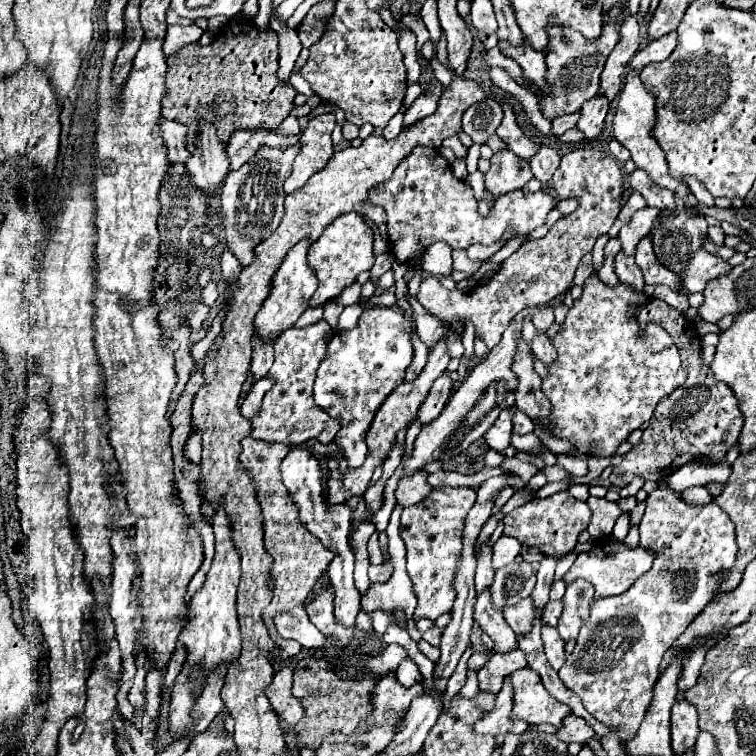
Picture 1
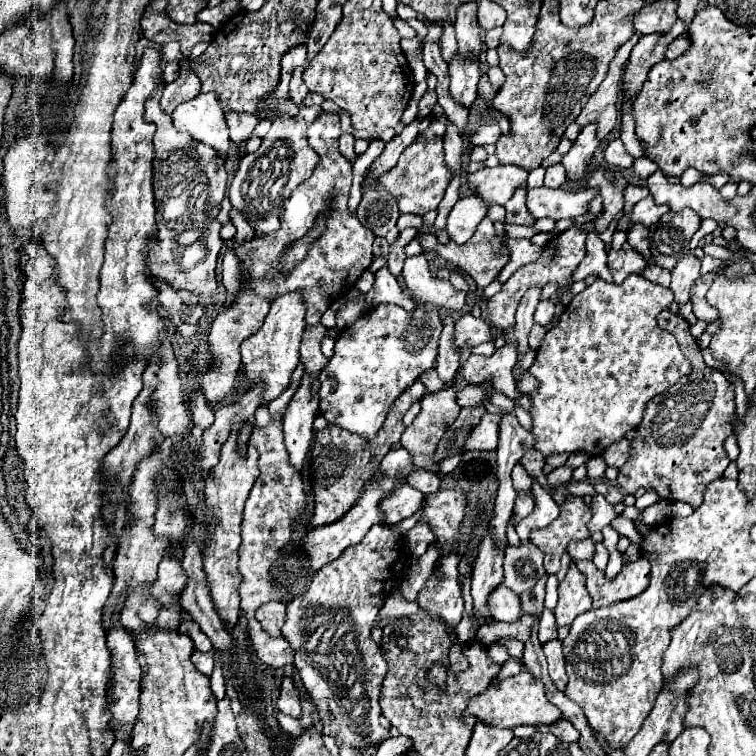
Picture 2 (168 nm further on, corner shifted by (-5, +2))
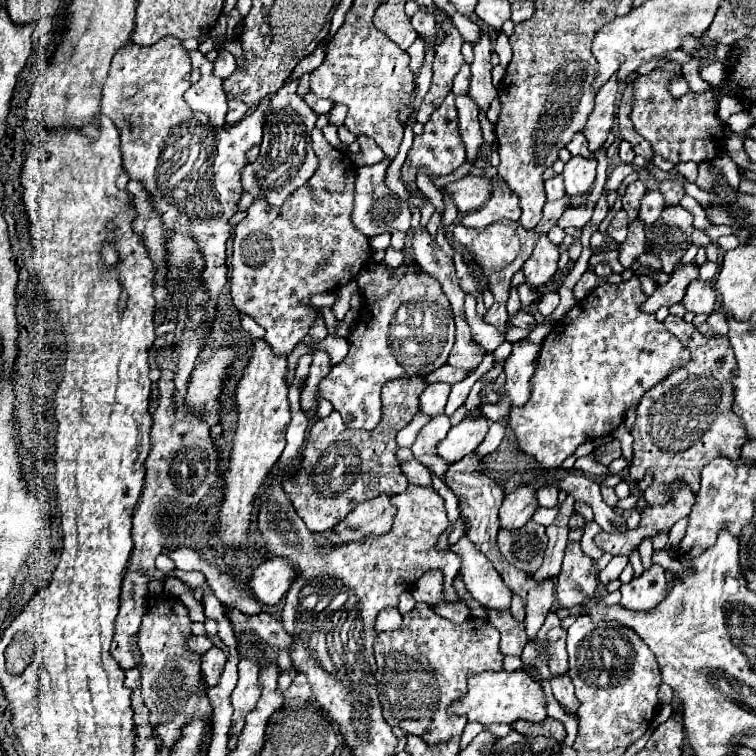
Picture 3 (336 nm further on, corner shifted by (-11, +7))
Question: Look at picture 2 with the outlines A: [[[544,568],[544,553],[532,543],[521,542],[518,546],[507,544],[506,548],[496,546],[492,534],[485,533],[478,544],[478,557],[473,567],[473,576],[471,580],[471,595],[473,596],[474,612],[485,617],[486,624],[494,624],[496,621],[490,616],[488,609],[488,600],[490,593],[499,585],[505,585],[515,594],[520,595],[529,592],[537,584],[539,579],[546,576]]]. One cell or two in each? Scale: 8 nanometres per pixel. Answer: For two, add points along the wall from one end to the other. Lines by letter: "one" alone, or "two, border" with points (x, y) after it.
A: two, border (504, 548), (502, 566), (502, 584)

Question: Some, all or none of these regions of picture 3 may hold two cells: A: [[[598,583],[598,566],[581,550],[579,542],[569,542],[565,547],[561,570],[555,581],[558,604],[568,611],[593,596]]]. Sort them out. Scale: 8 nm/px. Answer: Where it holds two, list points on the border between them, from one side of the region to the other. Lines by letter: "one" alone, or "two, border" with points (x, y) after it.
A: one

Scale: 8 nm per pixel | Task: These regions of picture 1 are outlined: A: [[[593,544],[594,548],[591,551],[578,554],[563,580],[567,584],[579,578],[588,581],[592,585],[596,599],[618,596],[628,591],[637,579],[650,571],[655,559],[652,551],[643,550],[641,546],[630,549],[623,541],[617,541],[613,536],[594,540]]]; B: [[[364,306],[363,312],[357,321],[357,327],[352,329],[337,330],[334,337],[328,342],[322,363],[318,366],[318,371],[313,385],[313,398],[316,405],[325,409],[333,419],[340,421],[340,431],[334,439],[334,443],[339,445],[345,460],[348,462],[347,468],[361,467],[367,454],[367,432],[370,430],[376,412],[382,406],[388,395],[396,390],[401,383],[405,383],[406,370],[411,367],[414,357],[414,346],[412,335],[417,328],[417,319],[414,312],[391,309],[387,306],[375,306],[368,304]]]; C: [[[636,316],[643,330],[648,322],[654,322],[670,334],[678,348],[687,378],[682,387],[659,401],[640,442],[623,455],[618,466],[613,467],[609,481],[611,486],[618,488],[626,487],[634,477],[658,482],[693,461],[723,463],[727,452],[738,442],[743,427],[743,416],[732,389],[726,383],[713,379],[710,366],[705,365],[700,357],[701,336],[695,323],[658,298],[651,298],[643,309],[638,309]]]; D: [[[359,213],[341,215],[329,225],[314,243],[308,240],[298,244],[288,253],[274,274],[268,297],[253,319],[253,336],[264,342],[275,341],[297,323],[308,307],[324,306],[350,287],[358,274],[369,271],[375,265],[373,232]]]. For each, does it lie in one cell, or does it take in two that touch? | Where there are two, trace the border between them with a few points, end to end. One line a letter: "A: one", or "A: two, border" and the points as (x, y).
A: one
B: one
C: one
D: two, border (310, 243), (307, 249), (306, 261), (318, 283), (315, 291), (309, 298), (309, 305)

